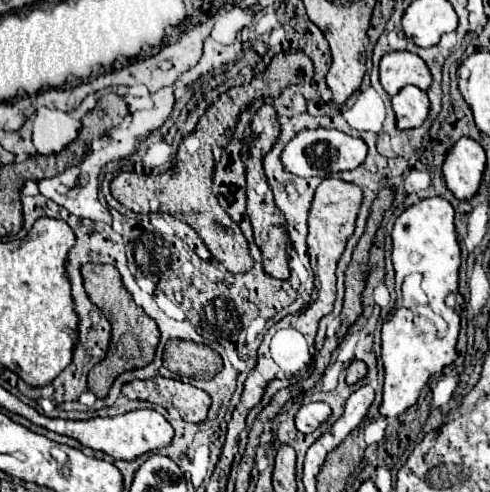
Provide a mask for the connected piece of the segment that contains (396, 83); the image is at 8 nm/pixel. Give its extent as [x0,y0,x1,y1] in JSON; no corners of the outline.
[379,52,431,96]

